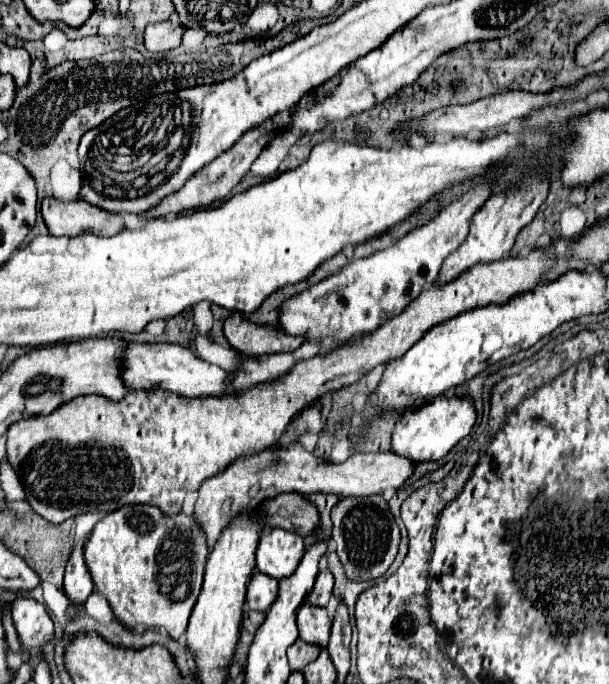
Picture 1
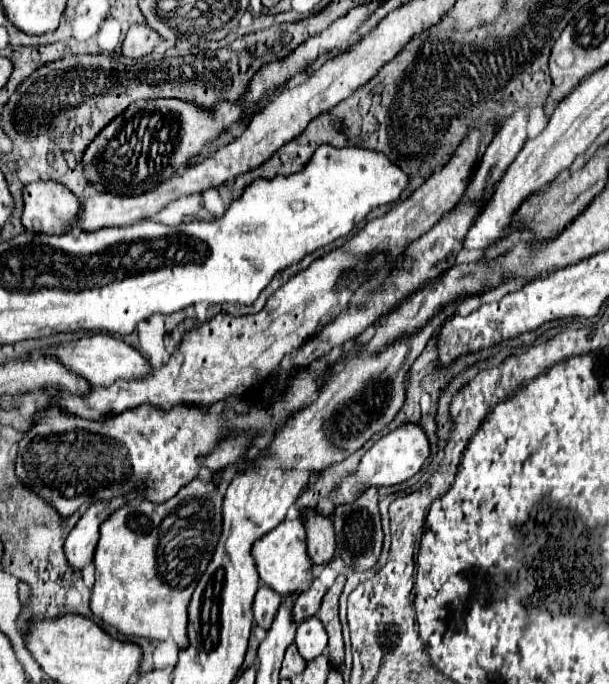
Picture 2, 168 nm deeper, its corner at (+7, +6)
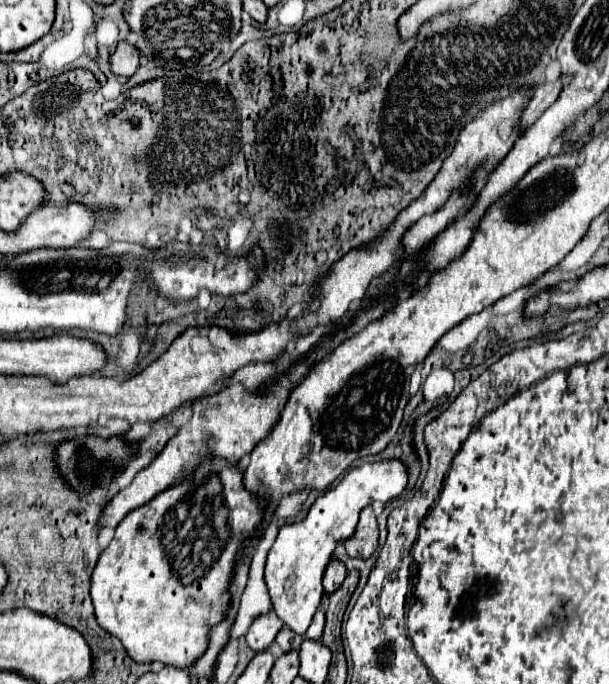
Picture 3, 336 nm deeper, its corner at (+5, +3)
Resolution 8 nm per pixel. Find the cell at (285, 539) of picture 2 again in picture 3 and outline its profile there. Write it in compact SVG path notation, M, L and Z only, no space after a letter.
M380 459L374 463L364 463L362 467L350 469L342 481L320 495L308 509L302 521L286 523L280 527L280 533L274 545L268 551L264 579L272 599L276 615L296 633L304 633L312 621L314 611L322 599L322 573L336 551L336 545L346 541L358 523L360 511L374 501L390 501L406 489L408 483L408 465L400 459Z

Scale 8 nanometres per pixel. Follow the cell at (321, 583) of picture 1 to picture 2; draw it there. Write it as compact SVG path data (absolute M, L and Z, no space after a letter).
M316 578L308 590L308 594L300 594L300 598L296 598L296 604L292 608L292 618L296 624L300 624L302 620L314 616L322 604L322 598L326 594L326 588L322 586L322 582Z

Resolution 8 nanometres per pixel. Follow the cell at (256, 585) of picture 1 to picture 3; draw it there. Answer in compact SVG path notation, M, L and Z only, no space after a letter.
M274 611L258 615L246 631L246 641L254 651L262 651L274 641L280 627L282 627L282 619Z

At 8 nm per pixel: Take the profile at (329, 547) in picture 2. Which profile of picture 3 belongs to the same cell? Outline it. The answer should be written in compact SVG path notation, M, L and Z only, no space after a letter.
M332 557L330 563L328 563L328 567L326 567L326 571L324 571L324 577L322 577L322 581L324 581L324 591L326 591L326 593L334 593L334 591L342 585L344 577L346 577L346 567L344 567L344 563L342 563L338 557Z

